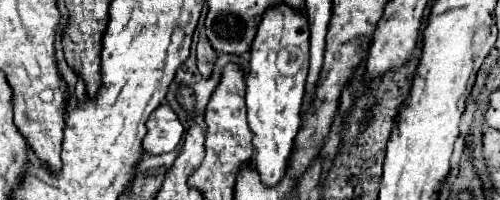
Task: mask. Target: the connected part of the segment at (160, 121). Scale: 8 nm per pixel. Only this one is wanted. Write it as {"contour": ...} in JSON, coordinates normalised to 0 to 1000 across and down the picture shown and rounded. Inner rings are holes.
{"contour":[[[320,520],[292,610],[296,670],[288,700],[288,760],[296,770],[328,770],[344,760],[364,700],[368,640],[356,580],[344,560],[336,520]]]}

